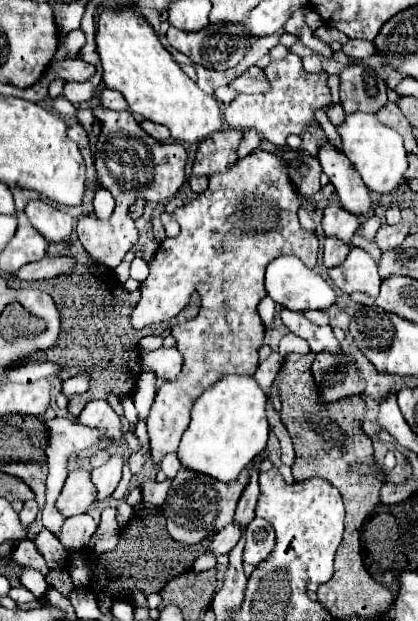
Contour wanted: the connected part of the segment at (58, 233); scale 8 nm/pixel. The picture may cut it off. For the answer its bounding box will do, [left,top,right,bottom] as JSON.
[26,199,74,241]

